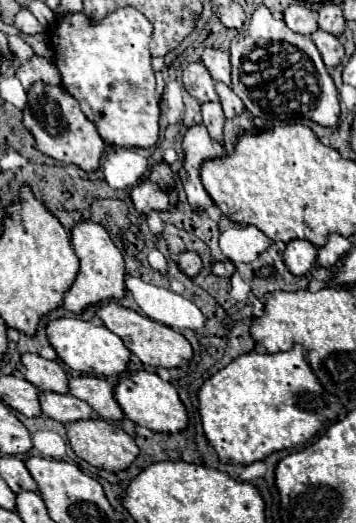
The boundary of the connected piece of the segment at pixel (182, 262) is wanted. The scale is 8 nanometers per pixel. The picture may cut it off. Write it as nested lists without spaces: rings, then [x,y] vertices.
[[[189,250],[179,254],[177,264],[179,264],[179,270],[181,270],[183,274],[187,274],[189,278],[197,276],[197,274],[201,272],[201,268],[203,268],[203,262],[201,262],[199,254],[197,254],[197,252],[189,252]]]

